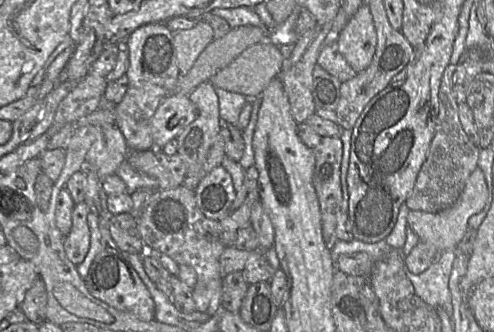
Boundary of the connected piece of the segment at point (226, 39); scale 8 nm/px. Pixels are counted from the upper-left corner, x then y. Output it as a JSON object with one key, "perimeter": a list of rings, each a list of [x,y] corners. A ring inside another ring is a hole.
{"perimeter":[[[240,26],[231,29],[224,36],[214,39],[206,48],[199,54],[192,67],[185,74],[179,76],[179,80],[176,86],[176,90],[173,94],[189,93],[192,89],[197,87],[200,83],[213,76],[227,61],[233,61],[234,58],[239,55],[247,47],[262,43],[269,42],[269,33],[271,28],[262,26]]]}

